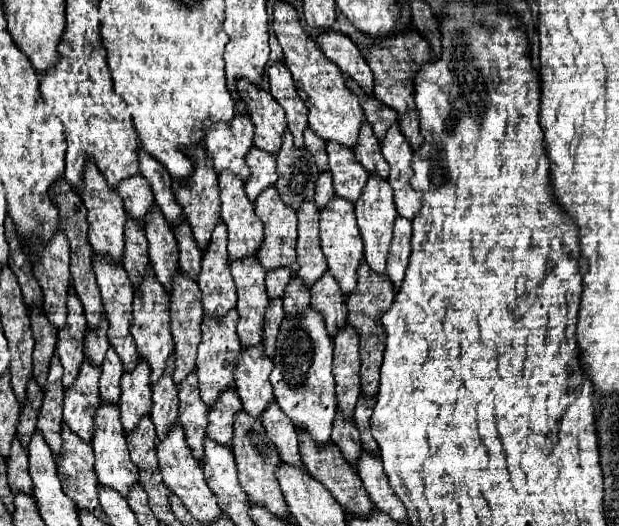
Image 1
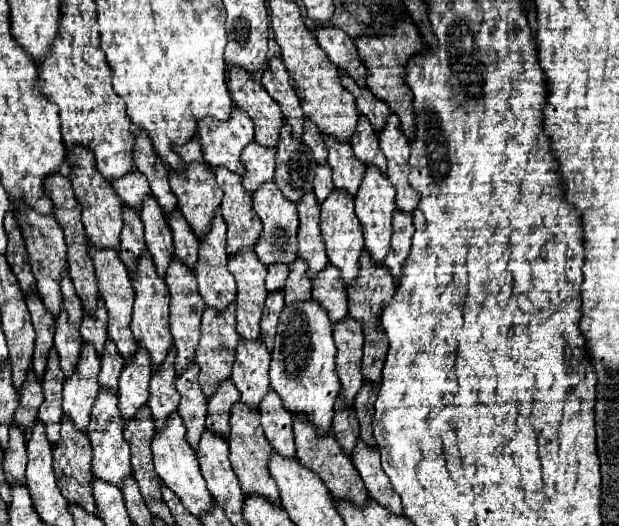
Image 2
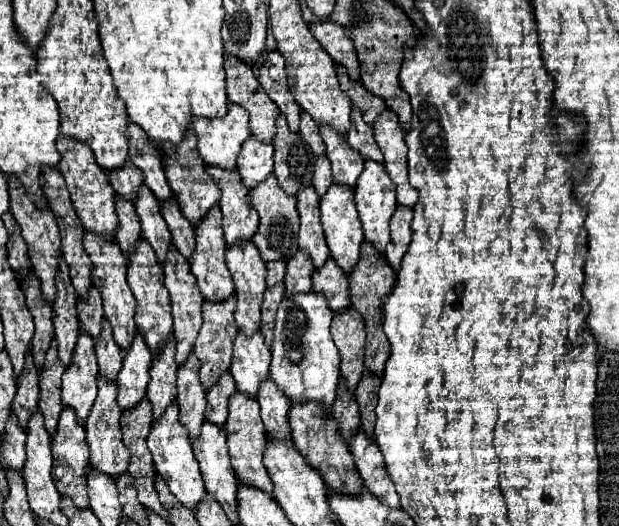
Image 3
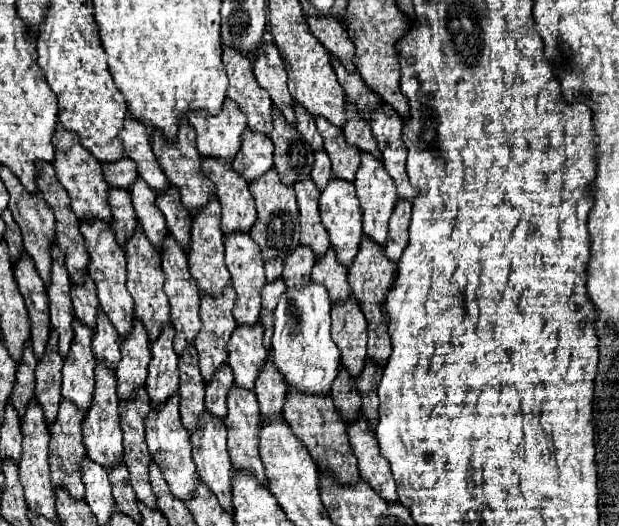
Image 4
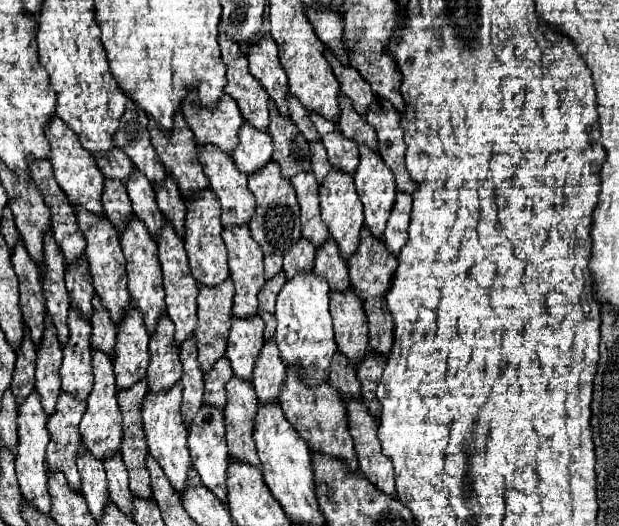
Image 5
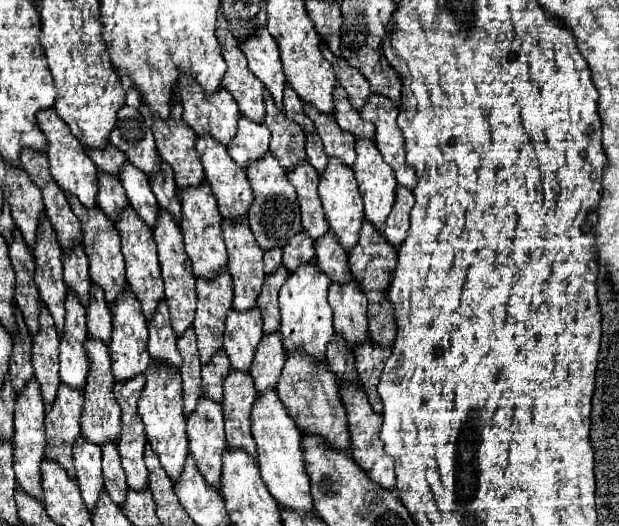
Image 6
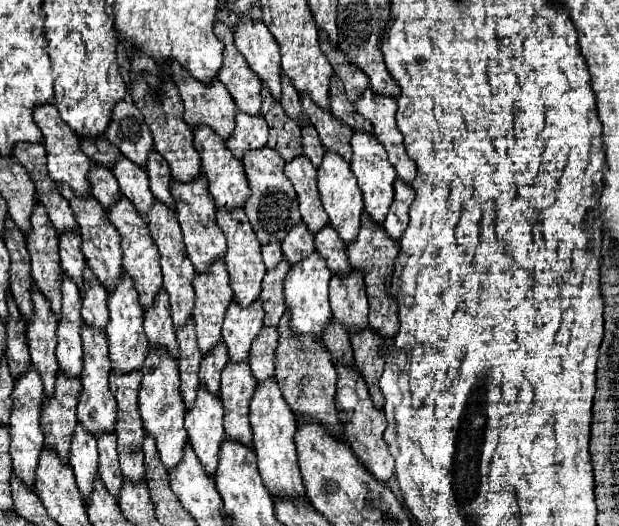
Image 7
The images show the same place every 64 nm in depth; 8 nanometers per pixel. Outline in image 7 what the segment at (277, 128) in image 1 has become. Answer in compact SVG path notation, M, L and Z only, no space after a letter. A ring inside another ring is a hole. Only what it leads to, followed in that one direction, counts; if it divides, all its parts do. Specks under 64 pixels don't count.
M216 22L214 32L224 42L224 66L220 70L218 80L232 94L238 110L242 110L250 116L258 116L260 106L262 106L262 96L260 96L262 80L250 70L248 62L234 46L232 30L226 24Z

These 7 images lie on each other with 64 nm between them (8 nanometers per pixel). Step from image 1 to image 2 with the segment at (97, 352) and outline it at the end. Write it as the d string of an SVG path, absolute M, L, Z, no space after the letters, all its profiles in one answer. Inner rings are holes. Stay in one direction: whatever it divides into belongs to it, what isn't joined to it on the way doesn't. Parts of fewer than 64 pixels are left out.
M100 300L98 302L98 310L96 310L96 316L88 316L84 314L84 322L82 322L82 338L86 344L94 346L98 356L102 354L102 348L106 344L106 338L108 338L108 314L106 314L106 308L104 308L104 302Z

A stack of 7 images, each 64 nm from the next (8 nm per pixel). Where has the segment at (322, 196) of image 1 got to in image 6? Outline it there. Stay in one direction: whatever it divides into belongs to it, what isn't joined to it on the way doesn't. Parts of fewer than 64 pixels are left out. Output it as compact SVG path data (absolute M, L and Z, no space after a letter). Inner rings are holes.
M316 132L306 136L306 154L308 154L308 162L316 168L316 172L324 174L324 170L328 166L328 156L326 156L322 140L318 138Z

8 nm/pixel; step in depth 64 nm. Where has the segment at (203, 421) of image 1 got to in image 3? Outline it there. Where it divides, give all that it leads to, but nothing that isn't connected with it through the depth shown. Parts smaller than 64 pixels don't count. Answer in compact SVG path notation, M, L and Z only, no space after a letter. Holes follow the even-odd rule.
M190 354L186 364L178 368L176 402L180 408L180 422L190 432L190 442L198 438L200 428L204 424L204 412L206 412L206 392L202 390L198 370L200 370L200 362L194 354Z

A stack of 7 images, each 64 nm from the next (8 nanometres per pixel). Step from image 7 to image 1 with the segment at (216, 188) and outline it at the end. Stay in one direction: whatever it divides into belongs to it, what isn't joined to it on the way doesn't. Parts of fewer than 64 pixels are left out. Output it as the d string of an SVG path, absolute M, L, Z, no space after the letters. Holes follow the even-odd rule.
M222 172L218 176L218 182L220 182L220 202L222 202L220 204L220 214L222 214L222 220L228 228L228 256L230 256L230 262L236 262L236 260L246 258L246 256L256 256L258 248L264 242L264 226L258 220L258 216L254 214L254 204L246 198L244 182L236 174L230 174L230 172Z

